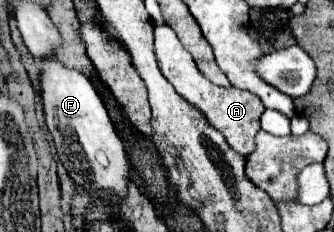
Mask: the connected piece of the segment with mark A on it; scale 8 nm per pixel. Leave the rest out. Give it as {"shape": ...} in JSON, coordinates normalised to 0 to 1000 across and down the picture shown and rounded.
{"shape":[[[464,112],[464,233],[470,233],[488,328],[524,371],[524,388],[560,440],[572,440],[596,474],[608,474],[608,491],[620,500],[632,543],[644,543],[656,569],[668,569],[668,586],[680,595],[680,612],[686,612],[686,629],[698,647],[710,647],[728,672],[746,672],[757,655],[757,638],[763,638],[757,595],[775,569],[775,509],[793,483],[775,414],[763,414],[763,405],[751,405],[740,388],[716,388],[704,371],[668,379],[668,371],[644,371],[638,353],[626,353],[590,302],[572,233],[548,207],[530,147],[506,112]]]}

